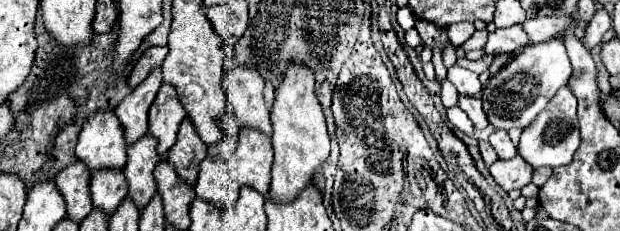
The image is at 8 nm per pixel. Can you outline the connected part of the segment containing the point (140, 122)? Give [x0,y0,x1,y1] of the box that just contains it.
[114,67,162,145]

